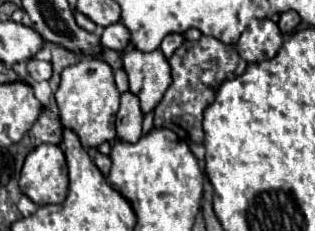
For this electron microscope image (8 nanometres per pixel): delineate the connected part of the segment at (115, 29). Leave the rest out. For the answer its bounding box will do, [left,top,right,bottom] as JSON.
[101,22,129,50]

